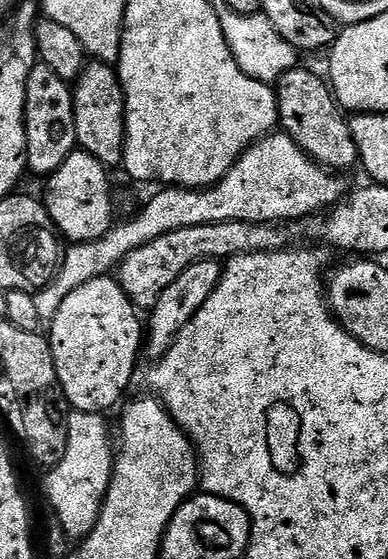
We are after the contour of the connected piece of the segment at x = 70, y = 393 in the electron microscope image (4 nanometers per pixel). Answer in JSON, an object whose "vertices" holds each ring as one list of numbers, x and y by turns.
{"vertices":[[115,278,95,279,94,281,86,281,86,285,74,289,74,293,70,293,70,297,66,297,66,301,62,301,62,305,58,305,58,313,53,317,50,324,50,342,52,344,52,356,54,357,54,365,58,373,58,381,64,390,64,396,68,398,69,408,73,411,88,411,92,415,108,413,108,410,119,401,124,395,124,390,132,383,132,374,136,371,136,358,142,355,142,319,140,321,138,308,128,300,128,295]]}

